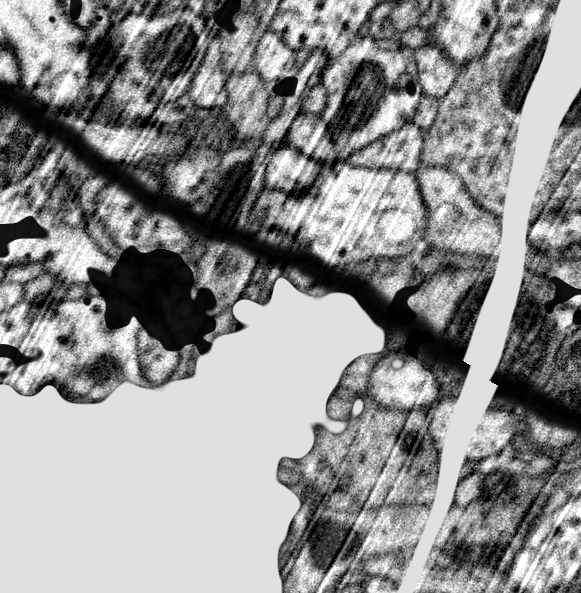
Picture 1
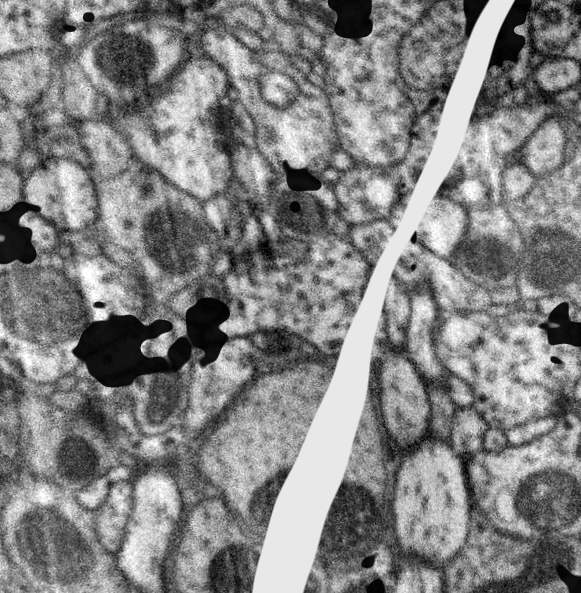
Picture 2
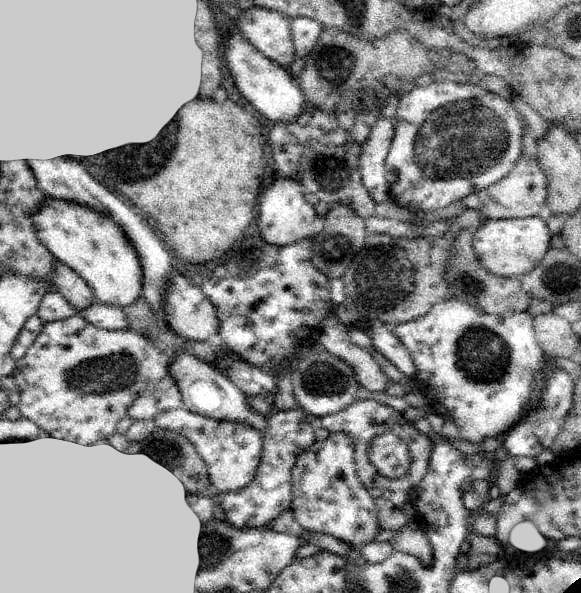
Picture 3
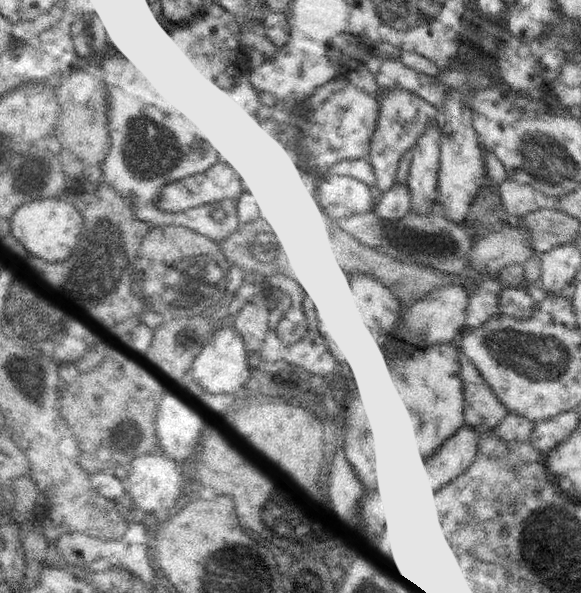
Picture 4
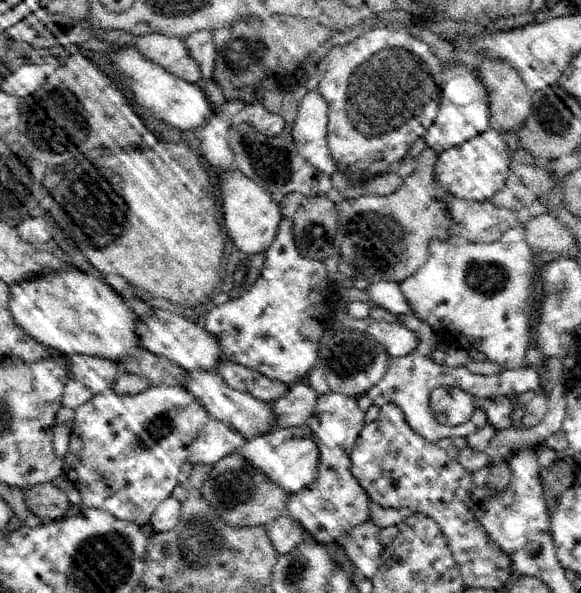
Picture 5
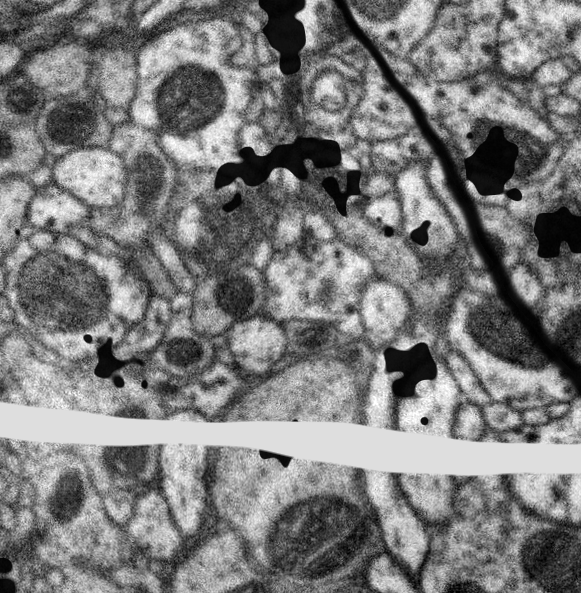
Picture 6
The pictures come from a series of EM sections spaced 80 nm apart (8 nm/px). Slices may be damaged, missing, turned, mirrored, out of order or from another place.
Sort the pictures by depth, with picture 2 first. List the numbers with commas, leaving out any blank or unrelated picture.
2, 5, 3, 6, 4, 1

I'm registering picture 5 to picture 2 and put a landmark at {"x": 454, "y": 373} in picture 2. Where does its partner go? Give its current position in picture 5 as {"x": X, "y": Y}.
{"x": 154, "y": 392}

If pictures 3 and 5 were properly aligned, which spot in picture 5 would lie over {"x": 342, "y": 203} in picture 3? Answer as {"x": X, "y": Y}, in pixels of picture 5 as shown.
{"x": 303, "y": 190}

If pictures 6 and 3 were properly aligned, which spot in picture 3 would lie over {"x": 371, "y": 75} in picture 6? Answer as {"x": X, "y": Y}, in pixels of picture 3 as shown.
{"x": 358, "y": 492}

